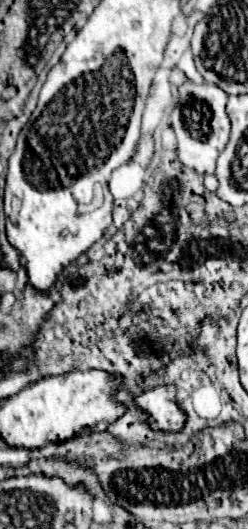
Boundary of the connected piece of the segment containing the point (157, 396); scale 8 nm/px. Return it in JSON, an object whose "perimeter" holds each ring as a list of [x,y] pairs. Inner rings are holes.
{"perimeter":[[[156,385],[134,397],[134,407],[146,413],[146,425],[152,431],[178,433],[186,425],[186,413],[178,405],[176,385]]]}

